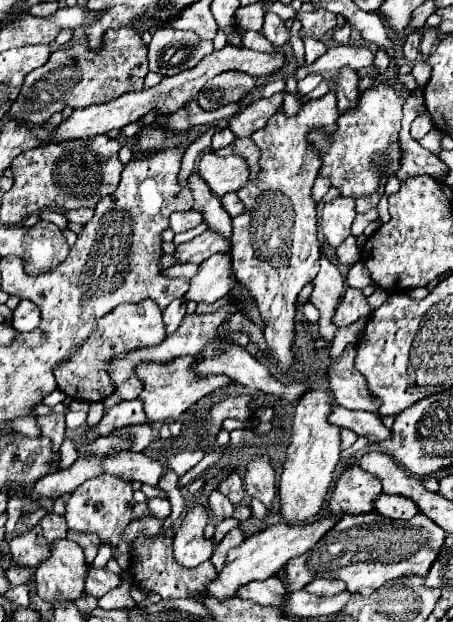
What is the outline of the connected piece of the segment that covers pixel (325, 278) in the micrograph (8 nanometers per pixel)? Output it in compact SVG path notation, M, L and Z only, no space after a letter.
M320 253L320 271L314 277L312 285L314 291L310 295L310 303L320 311L320 337L334 339L338 327L332 325L332 313L336 311L336 305L340 301L344 279L338 267L332 265L324 253Z

